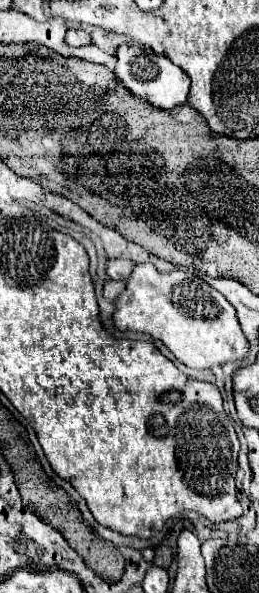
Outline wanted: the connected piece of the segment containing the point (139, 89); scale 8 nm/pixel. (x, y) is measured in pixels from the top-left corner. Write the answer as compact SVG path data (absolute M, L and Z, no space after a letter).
M122 43L116 49L116 59L118 61L114 67L114 75L132 95L144 99L146 103L158 109L174 109L186 103L188 89L190 89L190 77L186 77L186 73L180 67L170 63L168 57L156 55L150 49L140 47L136 43Z

